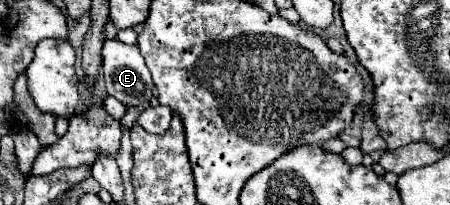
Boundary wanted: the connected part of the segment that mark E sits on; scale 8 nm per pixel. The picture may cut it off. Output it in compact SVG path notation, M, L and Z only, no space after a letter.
M117 38L105 40L103 78L107 94L127 106L147 106L153 98L151 72L137 46L127 46Z

